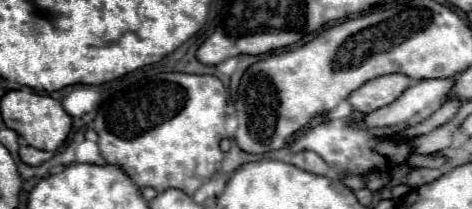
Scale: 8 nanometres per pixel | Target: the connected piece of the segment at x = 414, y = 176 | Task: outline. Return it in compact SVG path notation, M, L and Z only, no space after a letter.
M413 168L407 176L407 186L417 188L423 184L429 184L433 180L437 180L439 176L443 176L445 170L433 170L433 168Z

